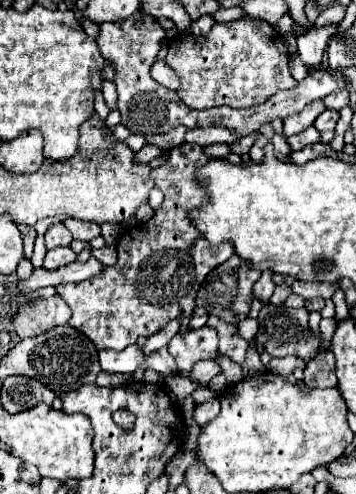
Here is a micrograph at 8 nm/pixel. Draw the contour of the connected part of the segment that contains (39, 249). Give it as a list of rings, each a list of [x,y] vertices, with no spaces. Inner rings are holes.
[[[37,235],[35,240],[35,245],[34,245],[34,252],[30,259],[34,268],[42,267],[46,252],[47,252],[47,249],[45,246],[44,236]]]

